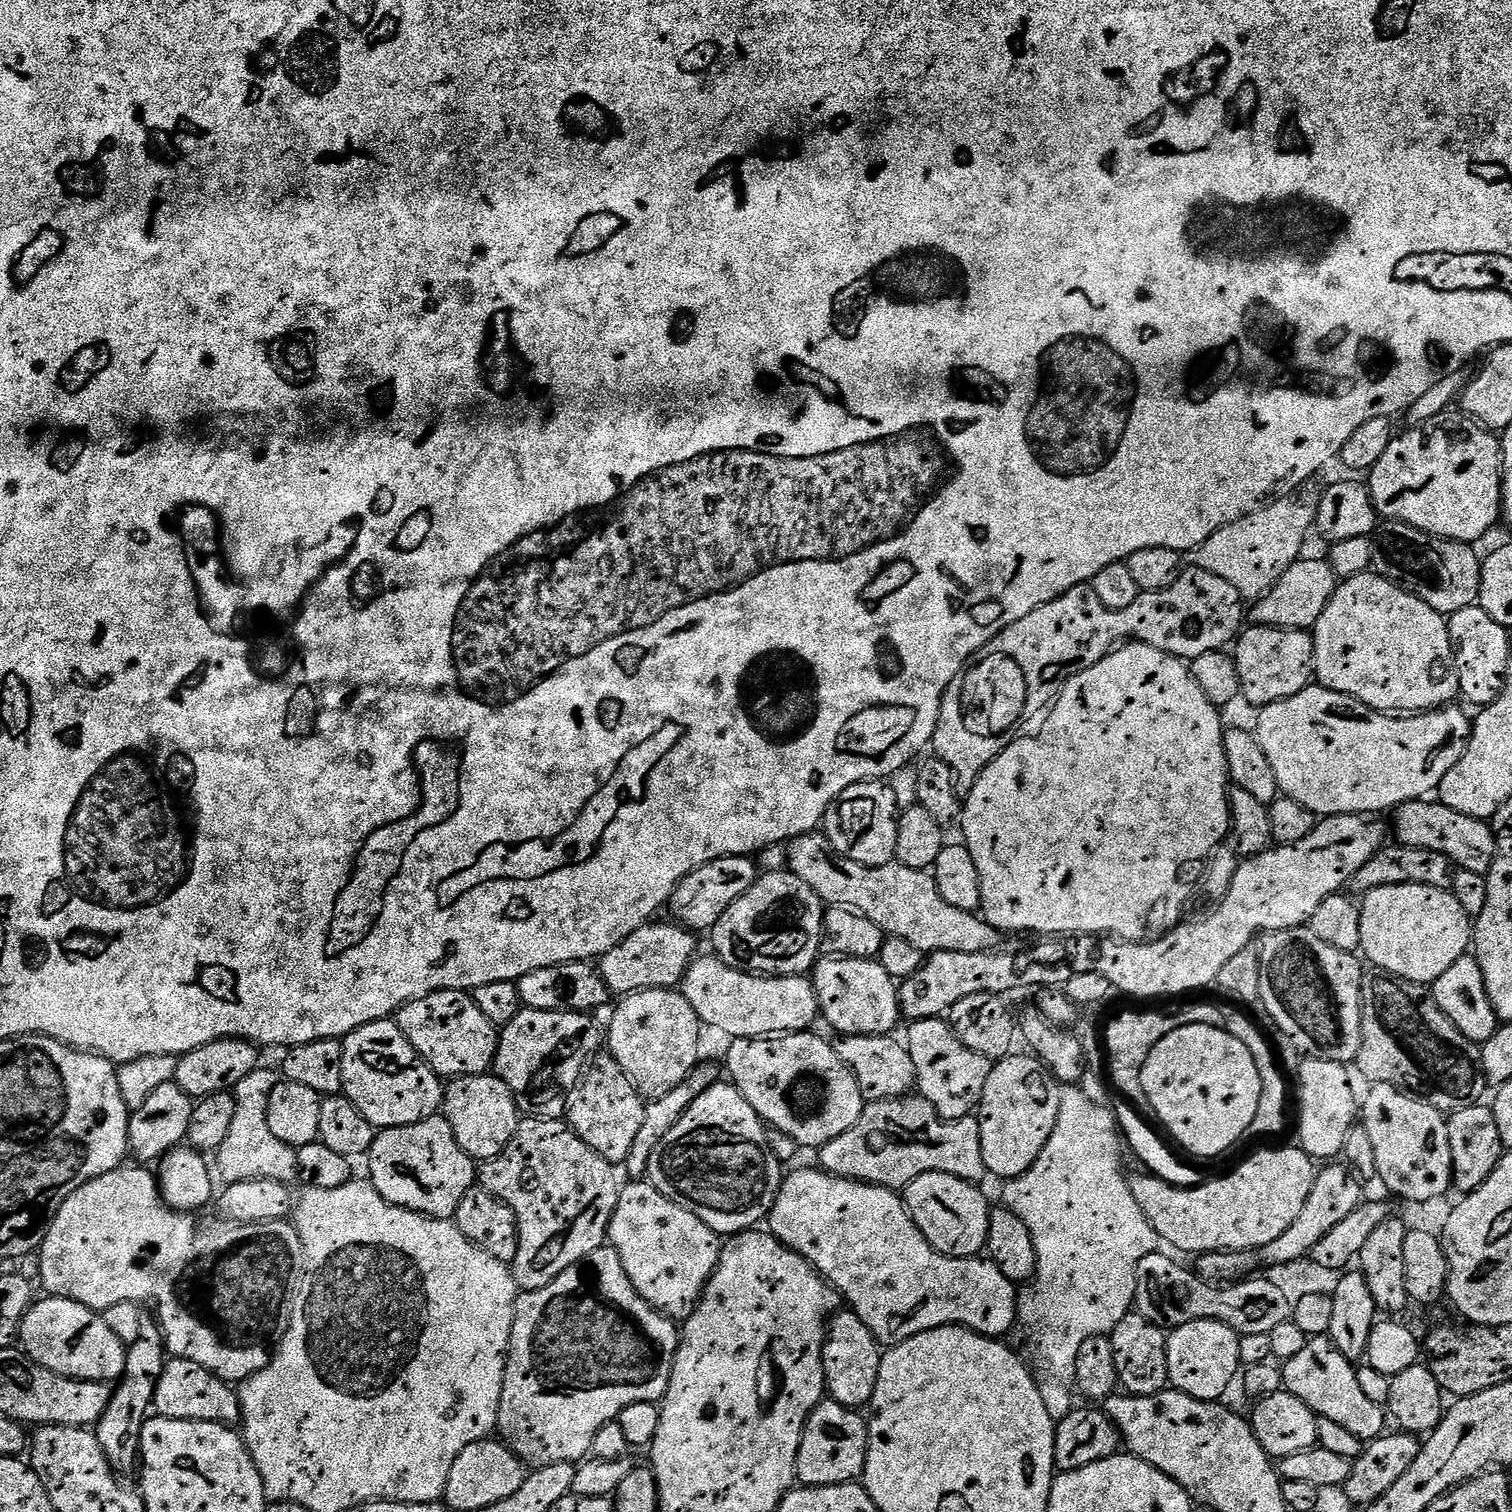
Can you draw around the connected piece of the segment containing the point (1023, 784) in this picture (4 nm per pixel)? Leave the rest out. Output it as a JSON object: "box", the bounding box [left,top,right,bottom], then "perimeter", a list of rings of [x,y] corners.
{"box":[962,642,1232,942],"perimeter":[[[1129,642],[1102,658],[1102,662],[1082,670],[1077,676],[1071,676],[1064,684],[1063,692],[1043,717],[1044,725],[1033,736],[1021,735],[1013,744],[1006,746],[1006,750],[1002,750],[998,758],[982,770],[980,777],[972,781],[966,792],[962,804],[962,840],[978,866],[982,916],[988,925],[1004,934],[1094,932],[1143,942],[1156,940],[1167,934],[1169,928],[1181,923],[1185,915],[1184,907],[1192,891],[1195,888],[1197,891],[1212,853],[1227,841],[1224,839],[1229,839],[1232,830],[1232,811],[1228,805],[1228,750],[1224,747],[1226,724],[1220,721],[1220,712],[1221,709],[1212,703],[1204,688],[1192,677],[1192,669],[1185,661],[1149,644]]]}

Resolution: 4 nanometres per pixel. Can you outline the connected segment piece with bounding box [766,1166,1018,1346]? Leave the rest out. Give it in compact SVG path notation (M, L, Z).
M816 1166L800 1168L781 1179L780 1193L766 1217L766 1228L807 1260L847 1303L852 1303L851 1311L866 1322L870 1334L882 1346L901 1344L914 1334L947 1324L958 1324L993 1338L1007 1337L1007 1332L1017 1327L1017 1285L987 1258L957 1258L934 1251L912 1221L899 1191L834 1176Z

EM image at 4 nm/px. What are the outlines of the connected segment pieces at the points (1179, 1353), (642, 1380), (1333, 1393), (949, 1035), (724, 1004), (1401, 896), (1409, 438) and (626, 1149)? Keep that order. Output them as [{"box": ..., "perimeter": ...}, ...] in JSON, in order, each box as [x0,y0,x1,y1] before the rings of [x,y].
[{"box":[1166,1320,1242,1401],"perimeter":[[[1199,1320],[1198,1322],[1186,1322],[1186,1326],[1178,1326],[1167,1333],[1168,1345],[1166,1346],[1166,1366],[1171,1387],[1178,1392],[1190,1394],[1190,1398],[1199,1400],[1223,1401],[1228,1387],[1237,1383],[1242,1372],[1238,1346],[1240,1336],[1230,1326],[1226,1326],[1217,1320]]]},{"box":[496,1246,681,1470],"perimeter":[[[611,1246],[594,1250],[590,1262],[581,1262],[562,1270],[562,1274],[558,1274],[558,1278],[550,1282],[550,1286],[542,1286],[533,1292],[521,1291],[516,1297],[514,1326],[508,1347],[508,1366],[504,1371],[502,1398],[496,1419],[499,1439],[532,1470],[555,1464],[576,1464],[583,1461],[591,1453],[594,1434],[598,1434],[602,1426],[619,1421],[622,1410],[626,1410],[626,1406],[634,1406],[634,1402],[655,1404],[663,1401],[670,1386],[670,1374],[674,1370],[674,1358],[676,1351],[680,1348],[681,1335],[677,1321],[671,1320],[669,1316],[663,1316],[656,1308],[650,1306],[650,1302],[646,1302],[646,1298],[642,1298],[642,1294],[638,1294],[638,1290],[634,1288],[634,1282],[630,1282],[630,1274],[626,1274],[626,1266],[622,1264],[618,1250]]]},{"box":[1282,1335,1385,1442],"perimeter":[[[1327,1335],[1311,1337],[1299,1354],[1283,1361],[1282,1371],[1284,1388],[1294,1394],[1294,1398],[1302,1398],[1302,1402],[1306,1402],[1306,1406],[1310,1406],[1317,1417],[1325,1416],[1330,1418],[1330,1422],[1338,1422],[1338,1426],[1350,1430],[1350,1434],[1354,1434],[1361,1442],[1374,1440],[1385,1431],[1385,1409],[1370,1402],[1370,1398],[1362,1394],[1354,1364],[1339,1353]]]},{"box":[906,1019,993,1120],"perimeter":[[[947,1019],[913,1020],[907,1026],[909,1028],[906,1043],[910,1058],[914,1058],[914,1070],[916,1071],[919,1095],[931,1102],[944,1120],[961,1120],[963,1116],[973,1115],[980,1107],[982,1090],[986,1086],[986,1078],[990,1078],[992,1073],[993,1061],[988,1060],[974,1050],[970,1050],[970,1046],[962,1043],[954,1034],[954,1030]]]},{"box":[682,954,820,1040],"perimeter":[[[715,954],[697,955],[684,976],[682,991],[701,1025],[708,1027],[709,1024],[725,1032],[728,1038],[750,1040],[806,1032],[820,1015],[816,988],[807,975],[753,974],[735,964],[728,964]]]},{"box":[1360,884,1474,986],"perimeter":[[[1391,884],[1365,892],[1360,904],[1360,917],[1360,948],[1366,960],[1368,955],[1367,963],[1377,964],[1381,973],[1415,984],[1428,986],[1442,974],[1446,974],[1446,970],[1450,970],[1450,966],[1454,966],[1458,958],[1466,955],[1474,940],[1473,921],[1458,902],[1458,898],[1451,891],[1432,888],[1428,884]]]},{"box":[1367,410,1502,540],"perimeter":[[[1460,410],[1443,412],[1409,429],[1392,439],[1367,477],[1377,513],[1385,521],[1400,520],[1443,540],[1482,539],[1502,516],[1501,437]]]},{"box":[566,1054,645,1166],"perimeter":[[[600,1054],[587,1069],[582,1081],[582,1091],[576,1098],[572,1109],[569,1112],[567,1109],[566,1112],[567,1119],[576,1129],[576,1133],[595,1152],[602,1154],[602,1158],[617,1166],[623,1165],[625,1158],[630,1154],[630,1146],[634,1146],[634,1138],[642,1127],[645,1097],[641,1096],[632,1079],[624,1073],[622,1066],[618,1066],[618,1062],[612,1059],[611,1055]]]}]

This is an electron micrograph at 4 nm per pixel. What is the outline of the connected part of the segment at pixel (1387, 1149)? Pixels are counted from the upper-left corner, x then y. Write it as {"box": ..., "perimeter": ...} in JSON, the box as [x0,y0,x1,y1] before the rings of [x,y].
{"box":[1362,1084,1453,1204],"perimeter":[[[1372,1084],[1368,1097],[1362,1100],[1362,1127],[1370,1134],[1376,1159],[1376,1176],[1396,1196],[1424,1204],[1444,1196],[1453,1187],[1452,1147],[1445,1113],[1439,1112],[1427,1099],[1407,1090],[1395,1088],[1393,1084]]]}

